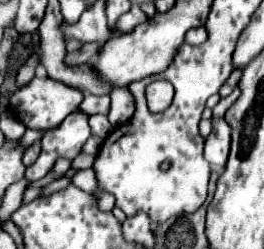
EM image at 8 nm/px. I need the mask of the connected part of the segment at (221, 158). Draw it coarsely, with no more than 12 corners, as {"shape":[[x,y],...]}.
{"shape":[[213,122],[205,140],[205,160],[225,166],[231,146],[231,128]]}

